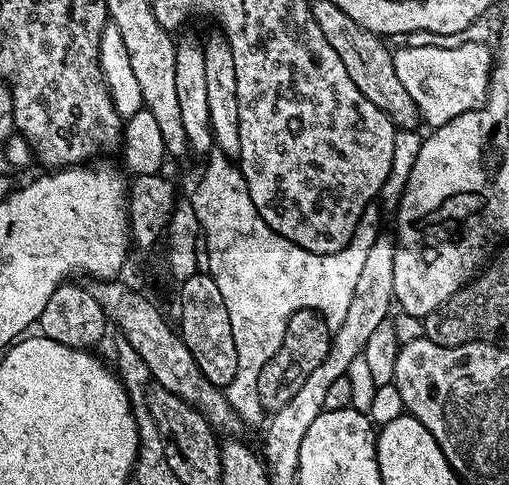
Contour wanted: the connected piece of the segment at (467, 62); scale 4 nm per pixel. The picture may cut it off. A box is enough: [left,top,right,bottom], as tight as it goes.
[393,42,493,129]

